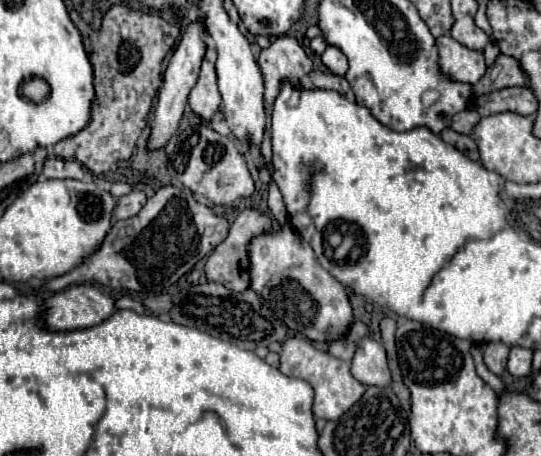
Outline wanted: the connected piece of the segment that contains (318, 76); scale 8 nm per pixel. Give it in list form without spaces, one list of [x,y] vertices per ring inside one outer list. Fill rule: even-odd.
[[[312,69],[310,71],[310,81],[314,87],[326,87],[326,89],[338,89],[340,93],[350,95],[350,83],[346,81],[346,77],[334,75],[330,71],[320,71],[320,69]]]

